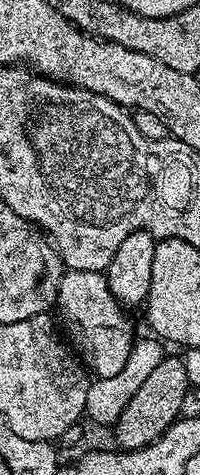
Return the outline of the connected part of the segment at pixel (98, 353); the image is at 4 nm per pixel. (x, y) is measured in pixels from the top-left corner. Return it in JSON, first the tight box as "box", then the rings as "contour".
{"box":[55,270,134,378],"contour":[[[86,270],[65,271],[58,286],[55,307],[60,308],[59,319],[66,339],[85,369],[96,378],[114,378],[114,374],[126,366],[126,358],[130,358],[134,335],[132,320],[124,313],[127,312],[125,305],[110,290],[107,275]]]}

